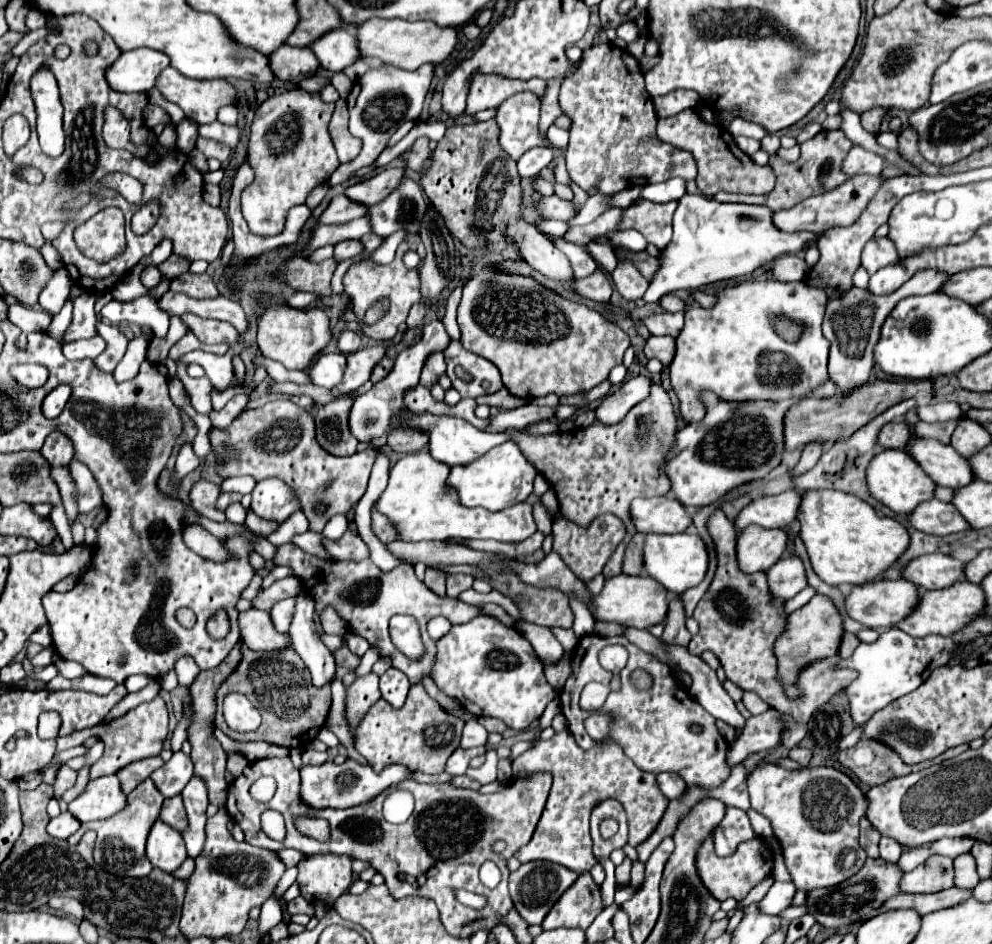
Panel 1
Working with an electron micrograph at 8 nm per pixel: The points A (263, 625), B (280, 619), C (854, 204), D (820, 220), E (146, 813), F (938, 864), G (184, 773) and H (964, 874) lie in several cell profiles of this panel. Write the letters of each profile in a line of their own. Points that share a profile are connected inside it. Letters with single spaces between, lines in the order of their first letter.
A
B
C D
E
F
G
H

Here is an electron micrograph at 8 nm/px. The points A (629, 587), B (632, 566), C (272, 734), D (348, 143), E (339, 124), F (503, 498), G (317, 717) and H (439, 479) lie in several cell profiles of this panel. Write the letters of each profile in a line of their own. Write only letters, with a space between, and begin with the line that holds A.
A
B
C G
D E
F
H

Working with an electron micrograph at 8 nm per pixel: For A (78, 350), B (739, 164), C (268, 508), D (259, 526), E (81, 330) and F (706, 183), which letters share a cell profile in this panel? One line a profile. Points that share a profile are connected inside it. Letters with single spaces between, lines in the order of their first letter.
A
B F
C
D
E

